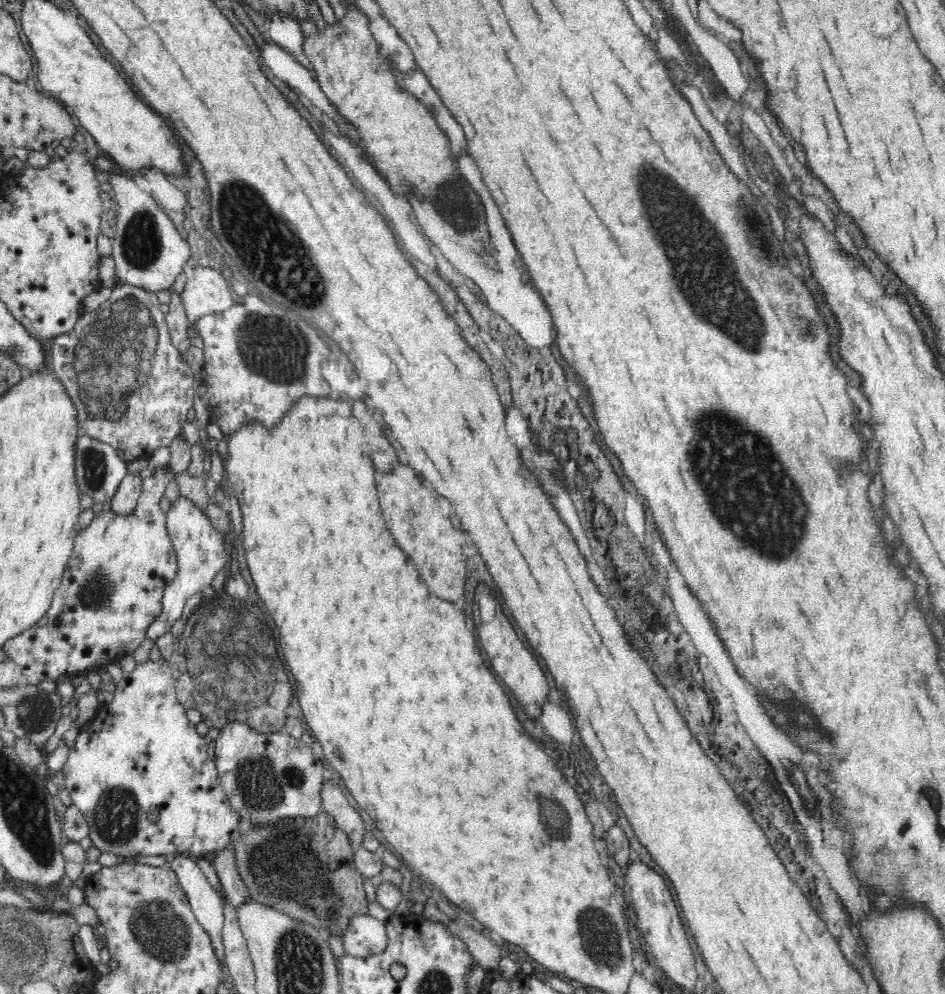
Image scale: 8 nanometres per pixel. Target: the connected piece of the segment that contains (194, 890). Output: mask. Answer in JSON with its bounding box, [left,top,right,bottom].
[170,854,226,969]

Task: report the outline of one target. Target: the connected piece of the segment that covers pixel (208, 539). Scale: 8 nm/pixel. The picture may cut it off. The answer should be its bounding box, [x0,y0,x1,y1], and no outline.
[147,494,231,641]

